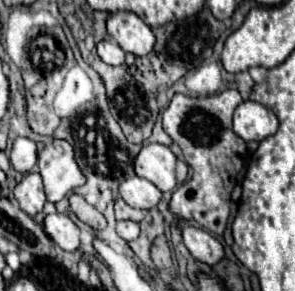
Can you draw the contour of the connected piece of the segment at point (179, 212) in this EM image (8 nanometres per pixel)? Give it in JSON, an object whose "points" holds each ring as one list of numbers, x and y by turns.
{"points":[[224,90,204,98,176,94,162,114,166,134,182,148,184,160,192,170,190,180,174,190,170,212,178,222,196,220,198,226,204,226,214,236,220,236,228,224,230,194,236,184,236,174,226,164,242,164,242,152,246,152,246,142,232,132,232,114,240,102,238,90]]}

